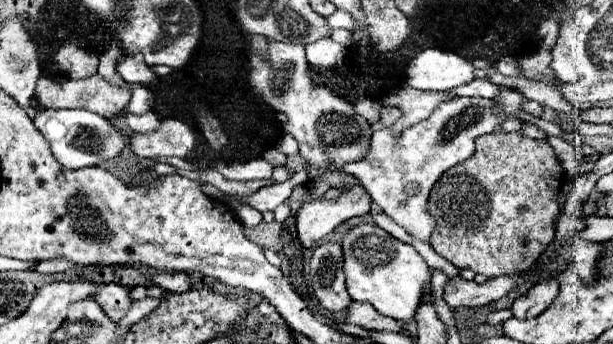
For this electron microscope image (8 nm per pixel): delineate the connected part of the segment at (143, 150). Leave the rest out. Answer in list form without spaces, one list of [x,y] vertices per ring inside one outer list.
[[[165,118],[157,130],[129,136],[131,152],[141,158],[155,158],[155,156],[185,158],[193,150],[193,146],[195,136],[191,128],[179,118]]]

